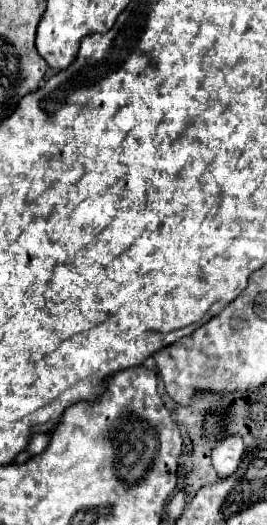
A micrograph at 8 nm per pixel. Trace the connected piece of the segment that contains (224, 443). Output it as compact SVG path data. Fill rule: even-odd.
M225 435L223 439L219 439L211 453L211 461L219 477L229 477L231 473L235 473L243 453L245 453L245 445L239 435Z

